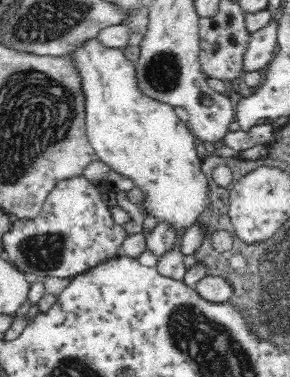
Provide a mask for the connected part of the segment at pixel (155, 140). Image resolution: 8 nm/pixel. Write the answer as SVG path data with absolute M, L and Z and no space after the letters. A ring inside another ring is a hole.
M85 38L61 56L70 61L72 71L79 78L84 98L86 134L97 157L106 168L113 169L116 175L131 177L135 185L147 192L147 206L151 215L158 220L173 222L175 229L186 229L207 205L207 183L200 170L202 151L185 122L175 114L175 108L169 102L145 94L138 81L135 62L127 59L122 49L106 46L99 38Z

